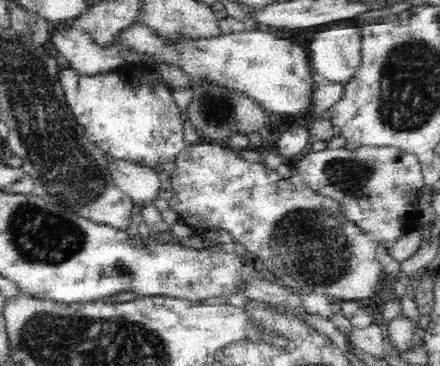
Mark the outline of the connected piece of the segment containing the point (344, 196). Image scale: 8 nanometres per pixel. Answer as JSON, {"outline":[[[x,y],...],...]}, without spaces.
{"outline":[[[319,145],[317,149],[302,157],[296,166],[299,175],[314,193],[330,198],[339,205],[343,220],[358,226],[371,241],[383,244],[386,249],[408,230],[415,230],[419,226],[417,217],[421,189],[424,188],[424,173],[419,160],[413,154],[400,152],[394,147],[370,146],[359,148],[356,152],[348,152],[343,148],[328,150]]]}

